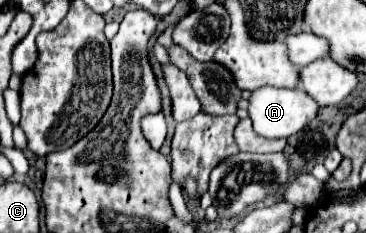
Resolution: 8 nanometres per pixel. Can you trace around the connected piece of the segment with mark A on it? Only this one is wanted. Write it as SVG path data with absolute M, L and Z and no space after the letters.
M264 86L260 90L254 90L250 96L250 106L248 106L248 114L254 122L254 130L260 136L266 138L288 138L300 130L304 130L304 126L308 126L308 122L312 122L312 118L316 118L318 114L318 104L312 96L304 94L302 88L274 88L274 86Z

